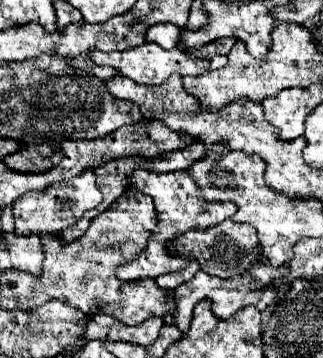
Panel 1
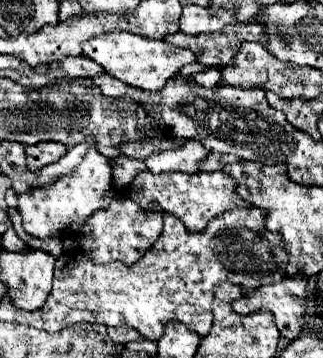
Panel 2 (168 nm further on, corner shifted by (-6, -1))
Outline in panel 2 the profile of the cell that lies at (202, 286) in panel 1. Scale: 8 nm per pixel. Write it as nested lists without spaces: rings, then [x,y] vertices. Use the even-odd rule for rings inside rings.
[[[301,275],[285,277],[277,283],[251,289],[247,295],[231,301],[231,307],[239,315],[255,311],[271,311],[275,325],[285,337],[297,337],[303,327],[303,301],[307,281]]]

